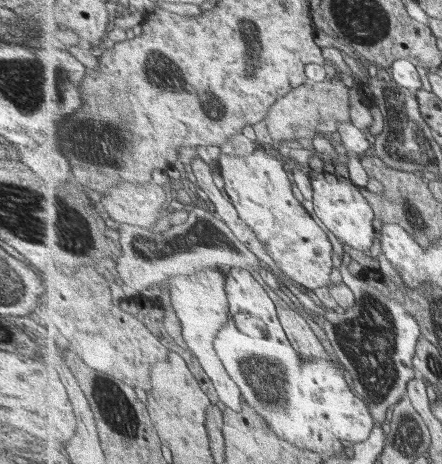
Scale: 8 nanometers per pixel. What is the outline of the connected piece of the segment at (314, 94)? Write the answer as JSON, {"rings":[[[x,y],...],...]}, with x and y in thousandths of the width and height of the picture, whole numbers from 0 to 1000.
{"rings":[[[760,166],[733,170],[729,177],[697,175],[627,218],[609,252],[597,252],[597,259],[602,280],[622,315],[629,306],[676,306],[681,295],[717,295],[731,287],[762,291],[769,269],[794,261],[790,188]]]}

